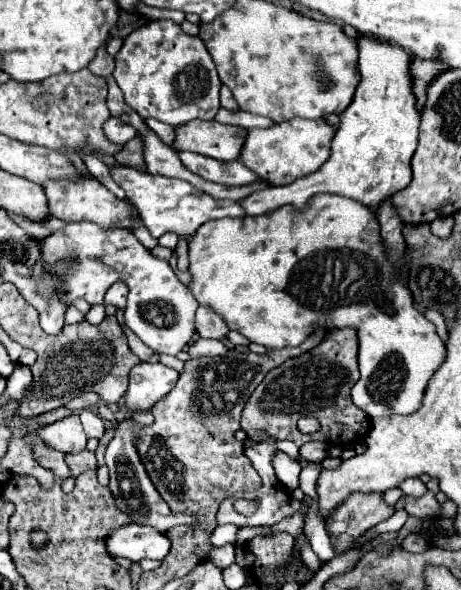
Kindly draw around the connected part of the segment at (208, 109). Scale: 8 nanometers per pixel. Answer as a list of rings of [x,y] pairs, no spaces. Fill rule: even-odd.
[[[151,20],[145,26],[139,26],[125,38],[121,50],[115,56],[115,62],[117,62],[117,68],[113,72],[113,78],[117,86],[123,90],[125,102],[141,118],[155,118],[171,126],[181,126],[195,118],[199,120],[215,118],[219,110],[219,86],[221,86],[215,62],[211,54],[207,52],[203,40],[199,36],[185,34],[179,24],[171,20]]]

